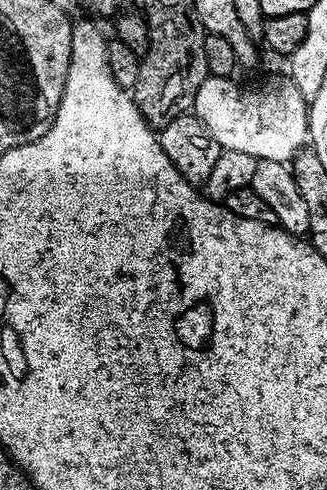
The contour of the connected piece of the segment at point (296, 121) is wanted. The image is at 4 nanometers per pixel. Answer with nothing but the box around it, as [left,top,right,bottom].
[193,75,309,162]

